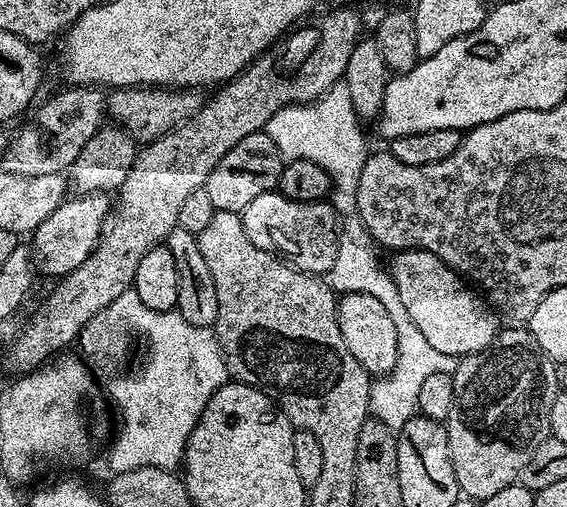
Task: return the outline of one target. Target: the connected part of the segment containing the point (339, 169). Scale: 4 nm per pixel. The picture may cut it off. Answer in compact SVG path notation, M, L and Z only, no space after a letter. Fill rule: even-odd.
M340 81L329 88L320 99L314 99L311 103L298 103L295 107L286 107L277 113L273 113L273 117L268 121L265 130L273 141L273 145L277 145L277 149L282 153L284 160L317 161L317 165L321 165L321 169L325 169L325 173L329 173L331 178L329 202L337 214L346 217L341 223L339 244L337 245L337 261L333 261L333 269L329 272L329 286L336 293L348 291L369 293L373 297L377 297L377 301L381 301L381 305L385 305L389 317L393 317L393 325L397 325L397 363L390 375L376 378L372 382L369 405L371 406L370 414L374 418L379 419L389 428L402 429L405 421L409 421L412 415L416 414L421 385L433 373L454 372L457 359L456 356L446 355L440 353L438 349L433 349L433 345L429 345L425 333L421 333L421 329L417 329L417 325L413 325L413 317L409 317L409 309L405 309L405 305L401 303L401 293L397 293L397 285L384 268L383 271L379 268L379 259L375 256L375 251L377 252L375 240L372 239L370 233L367 232L367 226L360 221L358 214L356 214L357 185L361 177L361 169L365 169L365 161L369 154L367 139L363 136L363 131L359 126L361 126L361 120L353 109L353 101L349 101L347 84Z

